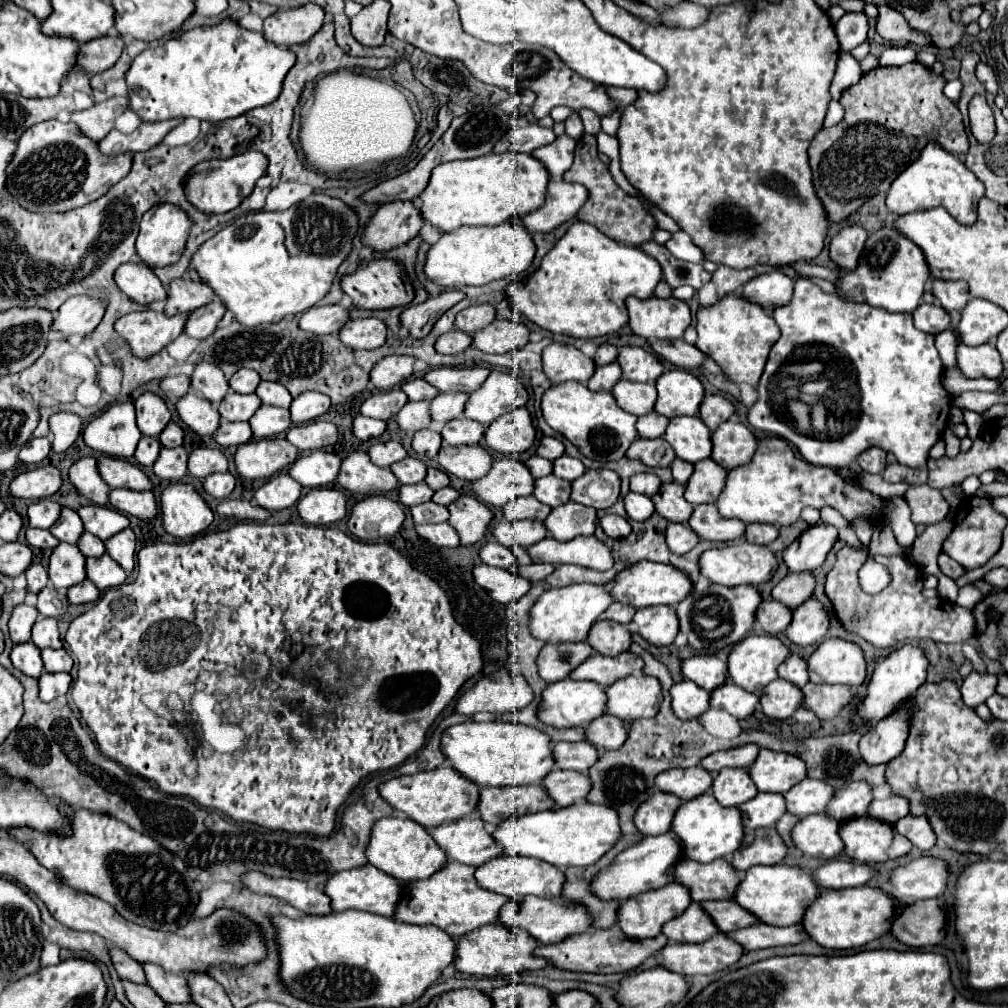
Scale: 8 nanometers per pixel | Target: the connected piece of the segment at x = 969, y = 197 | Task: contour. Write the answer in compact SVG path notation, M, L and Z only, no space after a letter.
M927 144L921 156L905 170L897 180L893 180L887 192L887 208L895 214L911 214L919 210L931 210L935 206L943 206L957 222L973 224L977 218L977 200L983 196L985 188L977 180L977 176L965 168L965 164L943 150L939 144Z

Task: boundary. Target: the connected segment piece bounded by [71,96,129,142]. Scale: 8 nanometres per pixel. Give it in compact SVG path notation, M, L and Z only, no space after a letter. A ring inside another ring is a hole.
M115 96L105 102L93 104L91 108L87 108L83 112L73 112L71 122L75 122L81 128L81 132L85 132L85 136L99 142L107 136L109 130L113 130L115 118L119 114L123 114L127 108L129 108L129 98Z

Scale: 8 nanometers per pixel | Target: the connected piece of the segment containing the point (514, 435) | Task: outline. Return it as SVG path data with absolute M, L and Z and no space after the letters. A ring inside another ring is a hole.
M515 408L499 416L485 430L485 442L491 450L503 454L521 454L535 442L535 428L527 408Z

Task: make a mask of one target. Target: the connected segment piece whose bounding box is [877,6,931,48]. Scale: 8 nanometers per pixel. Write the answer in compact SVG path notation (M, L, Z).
M877 6L879 16L877 16L877 32L885 40L893 42L913 42L919 46L929 48L931 40L923 32L917 32L915 28L909 28L907 20L901 16L901 12L889 8L889 6Z

